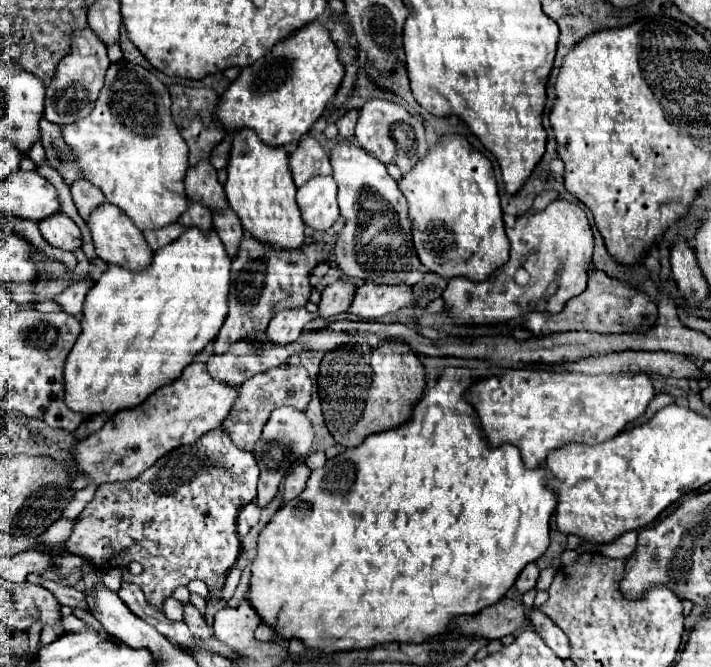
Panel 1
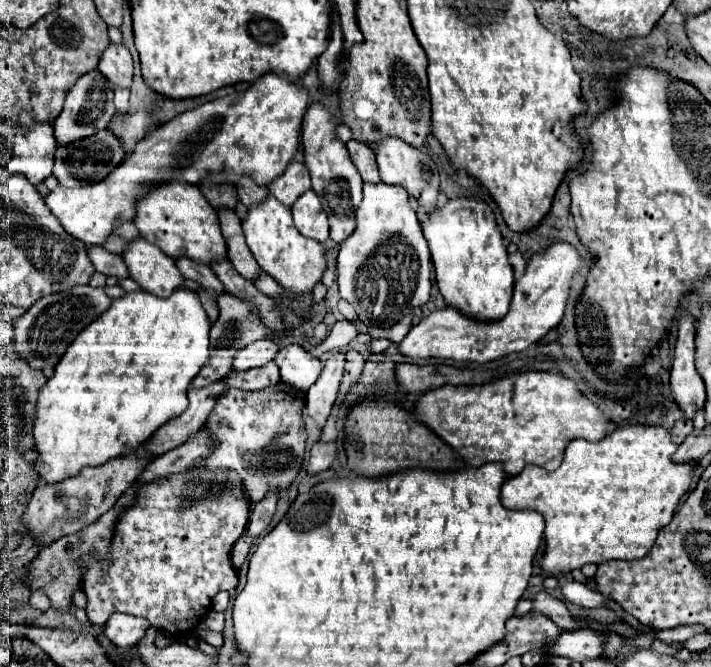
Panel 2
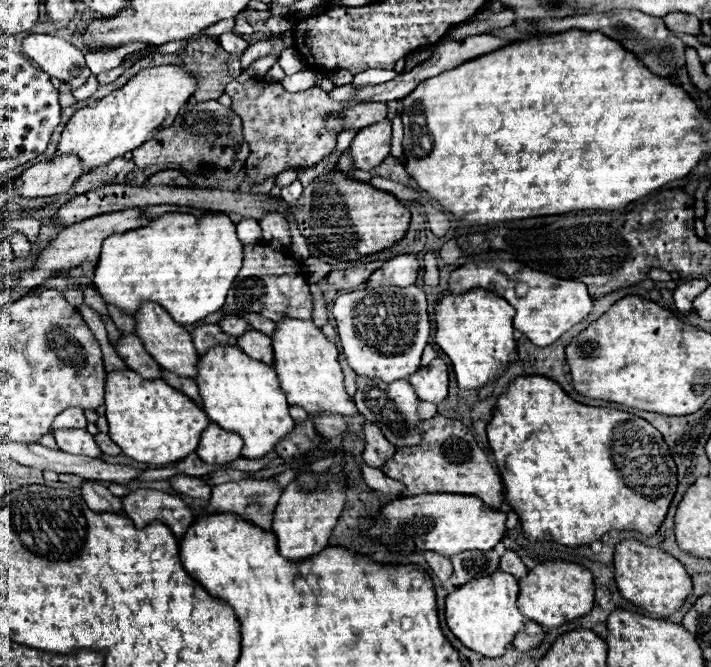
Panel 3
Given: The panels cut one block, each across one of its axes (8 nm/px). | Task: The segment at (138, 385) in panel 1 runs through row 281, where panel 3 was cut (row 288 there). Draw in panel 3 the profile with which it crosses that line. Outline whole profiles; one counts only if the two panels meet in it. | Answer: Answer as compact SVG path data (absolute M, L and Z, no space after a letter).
M168 212L152 220L152 224L124 234L112 234L102 244L102 254L94 272L94 284L106 302L118 306L124 314L134 314L142 300L158 302L182 326L204 320L208 314L224 306L226 294L242 268L244 244L236 238L236 224L228 214L194 216L184 212Z

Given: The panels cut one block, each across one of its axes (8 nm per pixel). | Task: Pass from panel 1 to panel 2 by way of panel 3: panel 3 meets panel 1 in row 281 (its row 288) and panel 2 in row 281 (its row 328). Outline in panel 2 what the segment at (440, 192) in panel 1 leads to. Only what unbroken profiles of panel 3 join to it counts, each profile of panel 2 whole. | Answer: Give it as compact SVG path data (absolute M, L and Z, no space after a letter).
M472 198L448 200L422 222L422 230L430 246L436 284L446 304L472 320L494 322L504 318L512 300L514 270L490 206Z

